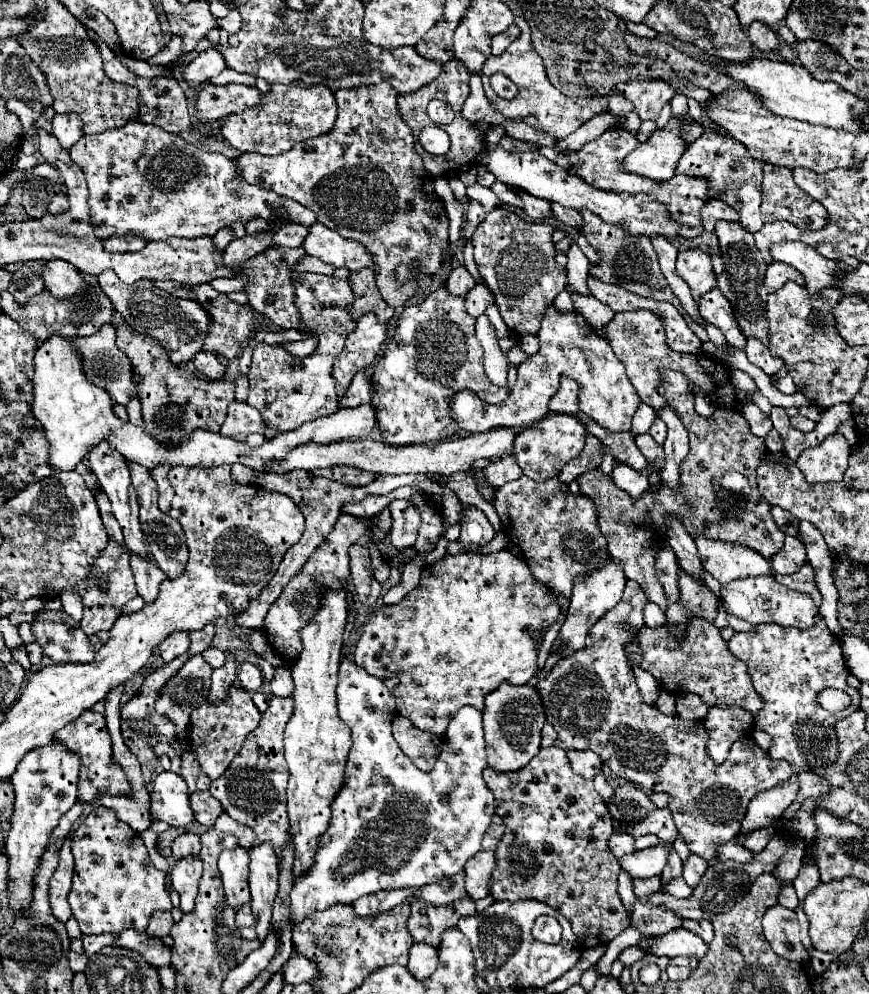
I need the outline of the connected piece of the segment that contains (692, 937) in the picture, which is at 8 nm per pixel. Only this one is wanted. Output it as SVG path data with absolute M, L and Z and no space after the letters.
M677 928L677 930L671 930L669 934L655 936L653 942L649 944L649 950L645 952L655 956L669 956L669 958L673 956L703 958L707 954L707 944L697 934L685 928Z

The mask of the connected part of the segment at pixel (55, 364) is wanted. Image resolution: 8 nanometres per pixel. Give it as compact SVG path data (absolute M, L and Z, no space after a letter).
M51 336L35 352L35 374L33 374L33 400L31 400L33 418L45 430L45 440L49 442L49 468L51 470L75 470L75 466L87 456L87 452L99 442L111 442L113 450L123 454L129 462L147 466L149 470L167 464L167 466L185 466L185 468L215 468L223 464L243 464L255 472L267 472L273 462L285 460L287 452L299 444L333 444L341 440L359 440L367 436L375 426L375 408L363 404L357 408L343 408L327 418L317 418L305 422L297 430L285 432L277 438L265 440L263 446L251 448L247 442L237 442L223 434L213 434L207 430L195 430L189 438L181 438L177 444L165 444L147 434L141 426L123 422L113 414L111 398L105 390L99 390L91 384L83 370L77 352L71 342L63 336Z

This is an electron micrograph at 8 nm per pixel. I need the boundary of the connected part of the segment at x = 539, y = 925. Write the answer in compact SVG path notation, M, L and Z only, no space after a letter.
M539 916L533 926L533 938L545 944L557 944L561 940L561 926L553 916Z

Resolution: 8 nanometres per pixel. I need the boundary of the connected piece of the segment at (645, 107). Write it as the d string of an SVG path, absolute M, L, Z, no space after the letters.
M633 80L619 84L615 90L635 104L635 110L641 120L657 120L661 108L667 102L671 102L675 94L673 88L661 80L649 80L649 82Z

